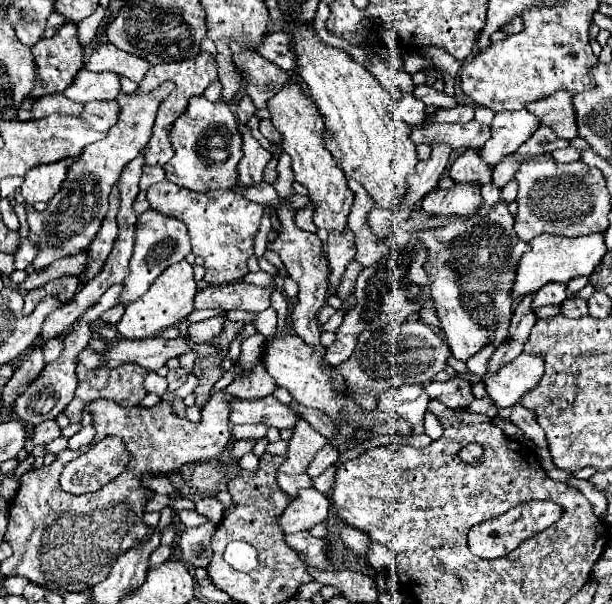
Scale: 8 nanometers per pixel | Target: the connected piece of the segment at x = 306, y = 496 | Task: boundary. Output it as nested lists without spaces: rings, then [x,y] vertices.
[[[315,487],[301,489],[287,509],[279,517],[279,525],[285,533],[307,531],[317,523],[323,523],[329,513],[329,501]]]

